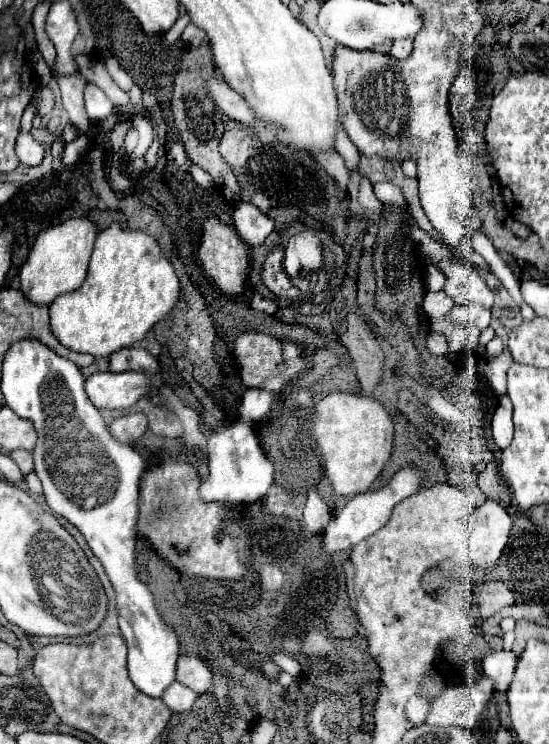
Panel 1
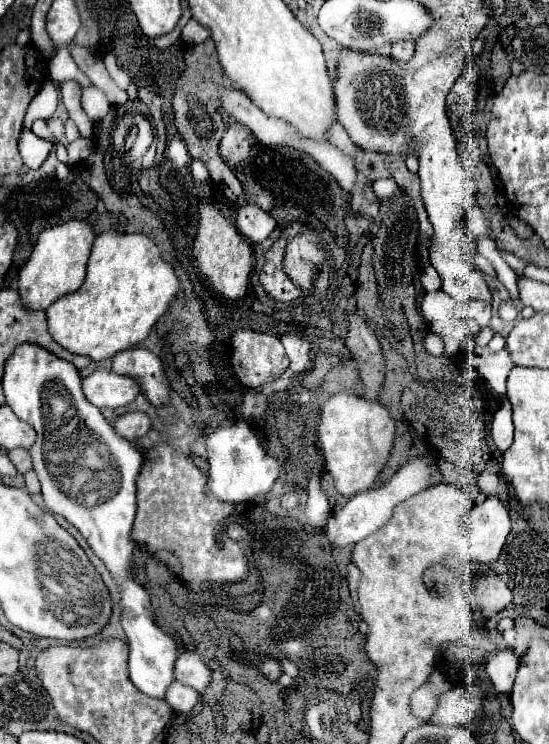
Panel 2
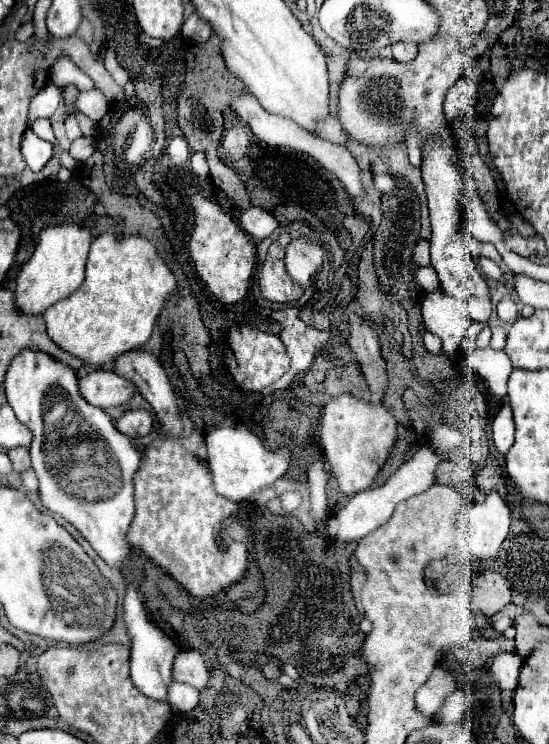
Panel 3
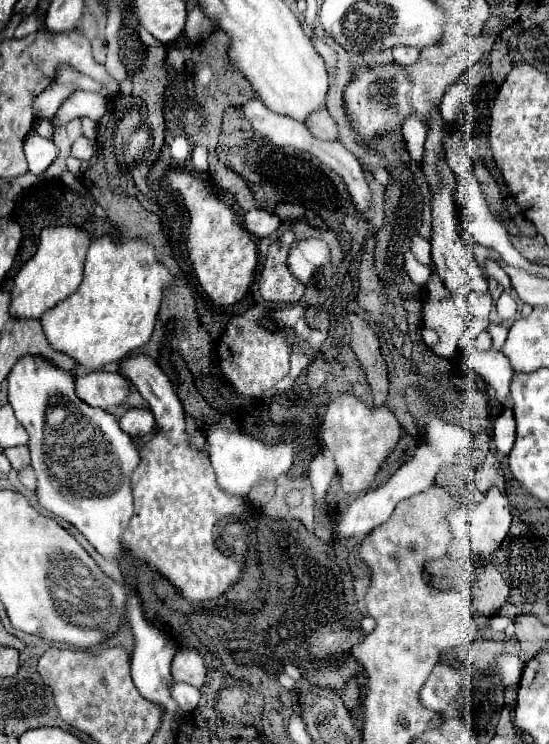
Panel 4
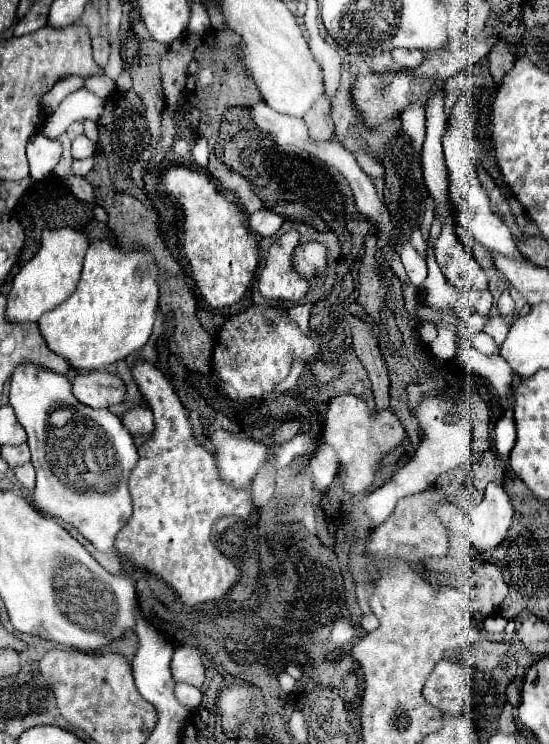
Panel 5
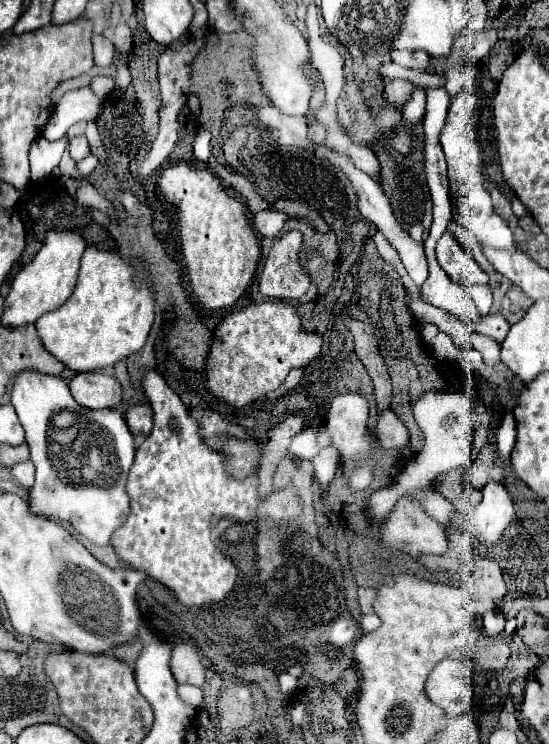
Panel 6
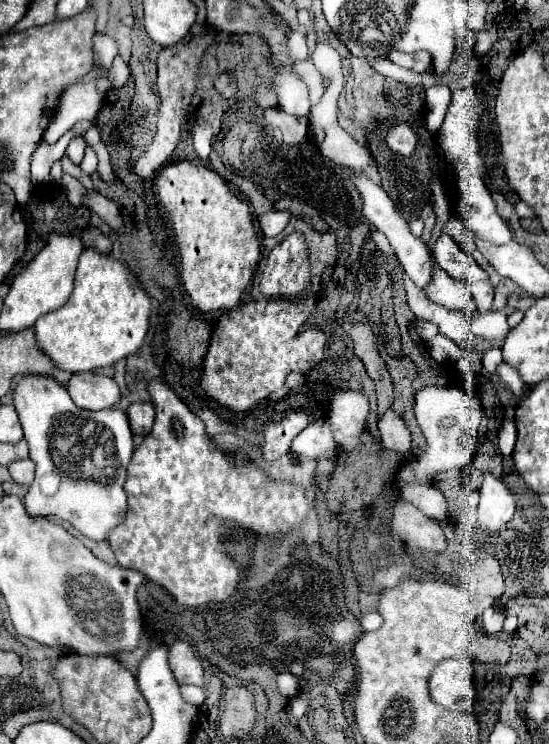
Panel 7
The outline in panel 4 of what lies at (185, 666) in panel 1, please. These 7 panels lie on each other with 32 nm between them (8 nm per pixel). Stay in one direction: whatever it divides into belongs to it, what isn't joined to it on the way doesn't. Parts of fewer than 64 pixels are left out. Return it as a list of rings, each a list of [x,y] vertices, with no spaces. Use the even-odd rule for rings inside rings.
[[[194,648],[178,650],[172,662],[172,678],[174,682],[186,682],[202,688],[206,682],[206,666],[200,652]]]

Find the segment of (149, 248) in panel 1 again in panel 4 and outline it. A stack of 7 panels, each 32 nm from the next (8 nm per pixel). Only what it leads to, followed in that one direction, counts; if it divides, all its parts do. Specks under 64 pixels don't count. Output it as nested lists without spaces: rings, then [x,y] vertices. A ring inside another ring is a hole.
[[[110,234],[100,236],[90,244],[84,280],[78,290],[44,312],[42,324],[46,338],[56,350],[72,356],[80,366],[100,370],[150,340],[164,292],[172,284],[174,278],[158,262],[152,244],[140,238],[120,242]]]

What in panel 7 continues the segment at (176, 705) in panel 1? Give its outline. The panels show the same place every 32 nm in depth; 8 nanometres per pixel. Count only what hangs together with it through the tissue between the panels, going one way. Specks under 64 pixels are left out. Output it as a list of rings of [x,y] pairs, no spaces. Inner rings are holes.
[[[180,686],[180,694],[184,696],[184,700],[188,704],[194,704],[194,706],[200,706],[204,702],[204,690],[200,686]]]

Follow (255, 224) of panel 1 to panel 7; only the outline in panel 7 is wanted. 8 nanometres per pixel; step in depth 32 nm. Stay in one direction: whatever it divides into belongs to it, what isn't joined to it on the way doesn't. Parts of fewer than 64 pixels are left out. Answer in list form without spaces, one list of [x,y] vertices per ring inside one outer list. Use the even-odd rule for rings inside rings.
[[[272,210],[272,212],[266,212],[264,216],[258,216],[258,226],[260,226],[264,236],[278,236],[290,218],[292,216],[288,212]]]

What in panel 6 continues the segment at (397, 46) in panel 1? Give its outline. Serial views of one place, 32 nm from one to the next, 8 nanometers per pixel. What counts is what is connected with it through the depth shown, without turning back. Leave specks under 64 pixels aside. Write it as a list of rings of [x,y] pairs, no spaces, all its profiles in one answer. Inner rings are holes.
[[[392,50],[390,52],[392,56],[392,62],[404,66],[404,68],[414,68],[414,70],[420,70],[428,64],[428,54],[424,52],[404,52],[404,50]]]

